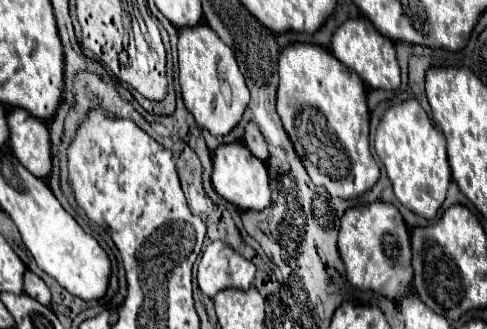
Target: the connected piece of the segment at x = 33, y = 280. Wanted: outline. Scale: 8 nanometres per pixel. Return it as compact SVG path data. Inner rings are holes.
M26 271L26 275L24 275L24 293L30 295L32 299L40 301L46 307L50 305L50 291L48 291L46 283L40 277L36 277L32 271Z

